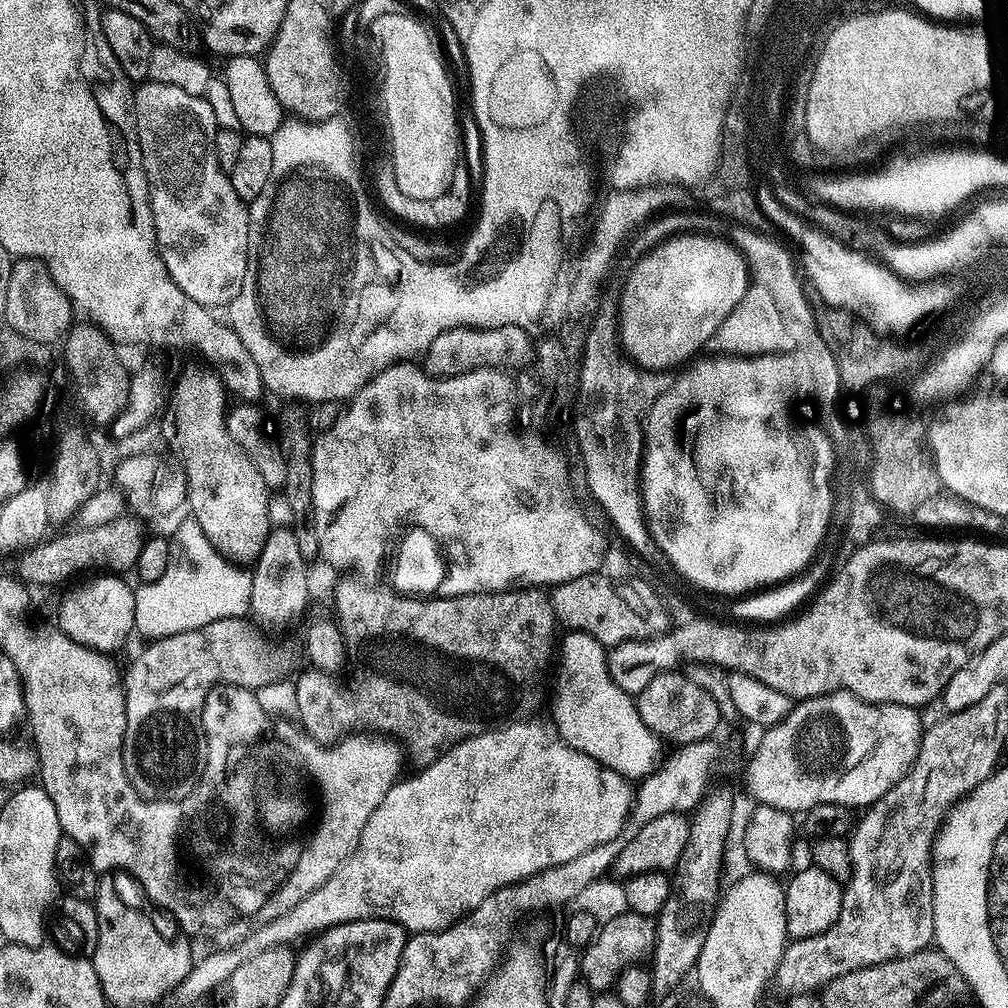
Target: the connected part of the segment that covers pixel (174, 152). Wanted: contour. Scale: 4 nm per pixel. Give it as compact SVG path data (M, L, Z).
M144 82L137 88L140 89L134 92L134 127L144 177L148 180L156 248L170 278L178 282L186 298L194 298L194 302L209 310L223 309L246 288L248 209L245 201L238 198L231 175L218 166L212 141L218 127L216 119L203 96L186 94L178 86Z

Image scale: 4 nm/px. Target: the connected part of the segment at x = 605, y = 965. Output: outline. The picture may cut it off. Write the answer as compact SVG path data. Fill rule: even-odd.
M629 911L619 914L616 918L601 923L597 927L595 938L583 949L580 958L580 976L583 983L589 984L593 993L607 993L615 985L621 972L647 961L655 947L656 924L649 917Z

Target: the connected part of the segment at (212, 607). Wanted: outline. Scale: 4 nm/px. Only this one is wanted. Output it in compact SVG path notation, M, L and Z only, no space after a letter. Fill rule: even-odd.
M185 518L170 535L170 562L166 585L168 593L164 596L164 629L163 635L173 636L176 632L185 632L206 626L210 622L218 622L222 618L244 618L252 607L252 578L243 567L227 560L202 534L202 526L191 518Z

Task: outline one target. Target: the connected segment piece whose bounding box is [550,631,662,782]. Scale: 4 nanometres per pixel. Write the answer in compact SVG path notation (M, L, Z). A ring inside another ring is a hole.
M569 631L567 635L558 644L560 669L554 672L556 693L550 696L551 723L555 724L560 737L574 746L574 750L594 758L594 762L614 770L619 776L636 782L643 780L662 763L661 738L648 729L646 722L642 722L635 699L612 680L605 645L585 632Z

